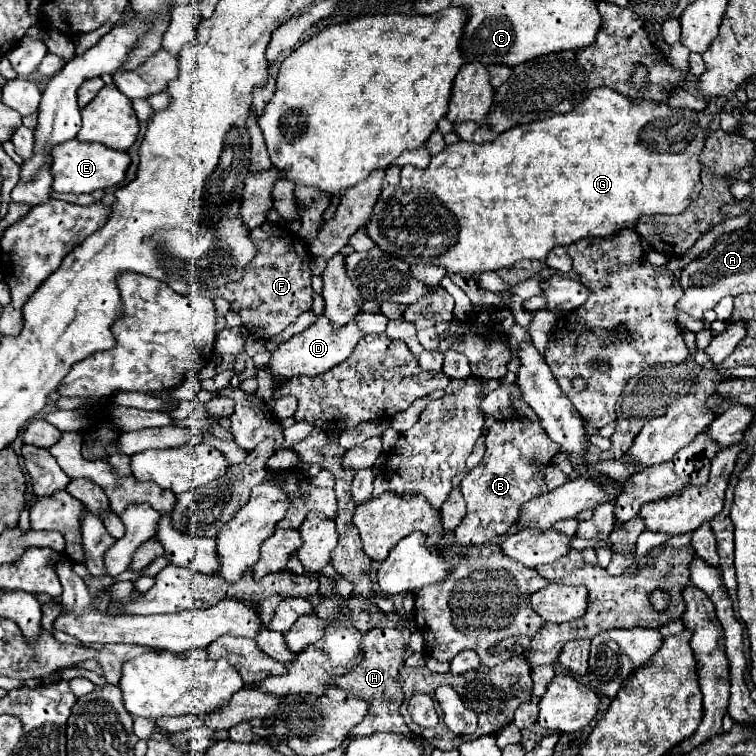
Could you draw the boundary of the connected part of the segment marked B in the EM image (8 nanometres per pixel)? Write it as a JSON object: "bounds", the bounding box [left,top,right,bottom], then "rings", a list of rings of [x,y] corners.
{"bounds":[454,419,560,547],"rings":[[[528,419],[494,423],[486,435],[486,453],[482,461],[462,479],[460,485],[466,501],[466,515],[454,531],[456,543],[466,547],[470,547],[470,543],[484,545],[496,535],[508,533],[520,515],[520,505],[548,491],[538,467],[532,465],[532,459],[550,463],[558,451],[560,447],[556,447],[556,443],[542,431],[538,423],[530,423]]]}

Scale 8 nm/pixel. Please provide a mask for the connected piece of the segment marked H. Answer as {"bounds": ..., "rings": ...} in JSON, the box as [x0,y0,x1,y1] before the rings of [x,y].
{"bounds":[334,627,430,749],"rings":[[[392,627],[370,629],[370,631],[362,633],[362,651],[364,651],[362,661],[358,665],[354,665],[350,671],[346,671],[346,675],[338,675],[338,679],[334,679],[336,687],[344,689],[346,693],[350,693],[358,699],[366,699],[366,703],[370,707],[366,719],[358,727],[354,727],[354,731],[350,733],[350,739],[346,739],[346,743],[342,747],[346,747],[348,741],[352,741],[356,737],[366,737],[366,735],[372,735],[378,731],[394,731],[394,733],[400,733],[400,735],[414,739],[414,743],[418,743],[420,749],[426,749],[430,745],[430,741],[422,735],[412,733],[400,715],[400,703],[402,703],[404,695],[402,695],[396,673],[404,665],[402,633],[398,629],[392,629]]]}

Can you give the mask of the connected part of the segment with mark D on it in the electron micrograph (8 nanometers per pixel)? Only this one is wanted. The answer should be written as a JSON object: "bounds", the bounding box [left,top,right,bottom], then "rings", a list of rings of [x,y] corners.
{"bounds":[266,315,362,381],"rings":[[[320,315],[318,321],[314,325],[310,325],[304,333],[298,333],[294,337],[290,337],[288,341],[282,341],[272,351],[272,357],[270,357],[270,363],[266,365],[266,371],[276,381],[286,381],[286,379],[300,377],[300,375],[306,375],[306,377],[322,375],[328,369],[332,369],[338,363],[342,363],[352,353],[352,349],[356,347],[360,337],[362,337],[362,331],[356,327],[354,321],[350,321],[340,331],[332,331],[328,319]]]}

